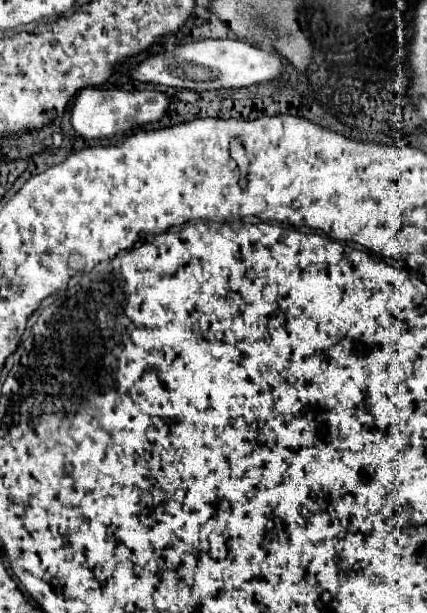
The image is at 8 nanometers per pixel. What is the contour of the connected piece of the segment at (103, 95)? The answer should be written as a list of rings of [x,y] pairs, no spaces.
[[[82,89],[70,109],[70,121],[78,135],[86,139],[108,139],[114,133],[126,133],[144,123],[160,121],[170,105],[170,99],[160,91],[122,91],[122,89]]]

